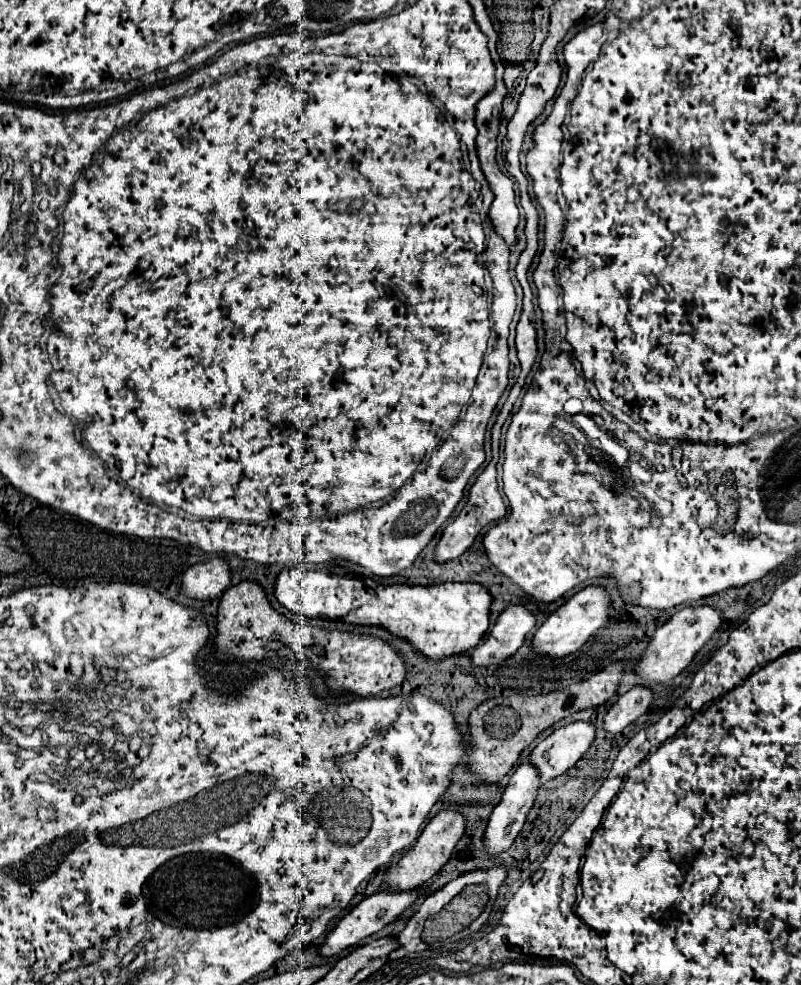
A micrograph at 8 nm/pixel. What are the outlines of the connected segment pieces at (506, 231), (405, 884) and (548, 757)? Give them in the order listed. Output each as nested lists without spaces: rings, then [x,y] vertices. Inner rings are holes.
[[[481,165],[491,191],[495,193],[495,201],[489,209],[489,219],[495,225],[497,233],[505,239],[507,245],[515,243],[515,227],[519,223],[519,209],[515,205],[513,181],[499,171],[497,165]]]
[[[455,809],[439,811],[427,827],[421,831],[421,837],[415,841],[415,847],[411,847],[397,863],[393,863],[385,873],[385,883],[393,891],[409,891],[415,887],[421,887],[427,879],[431,879],[451,857],[457,841],[465,833],[465,815]]]
[[[573,721],[555,729],[531,753],[531,761],[541,773],[541,783],[547,783],[549,779],[571,769],[593,741],[595,723],[591,721]]]

